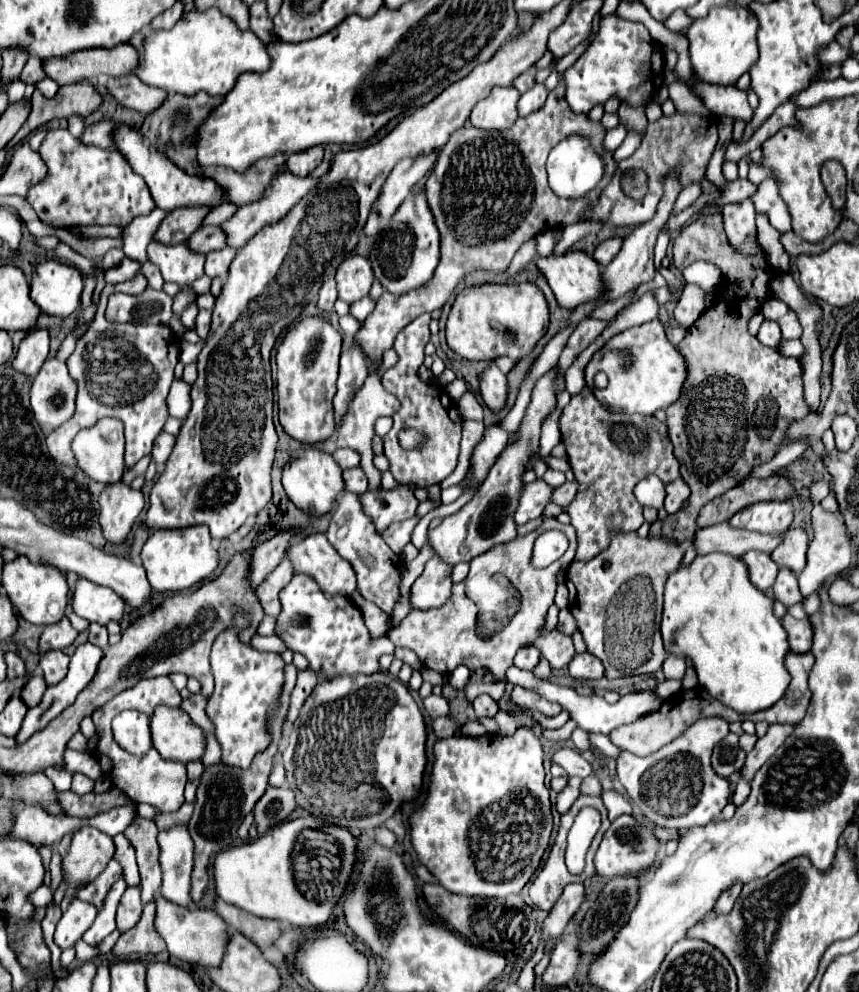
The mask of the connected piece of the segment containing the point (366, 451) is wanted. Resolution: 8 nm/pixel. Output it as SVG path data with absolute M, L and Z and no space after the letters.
M372 373L366 377L366 381L362 383L362 387L356 391L354 399L350 401L350 409L348 413L344 415L342 423L340 423L340 429L336 429L336 447L350 447L354 451L360 453L362 457L362 467L364 467L364 473L368 479L376 479L376 483L372 483L370 491L380 487L380 471L374 467L372 463L372 457L374 457L374 451L372 451L372 437L374 437L374 423L378 417L388 417L388 415L394 415L398 411L400 403L398 399L388 393L380 381L380 375Z

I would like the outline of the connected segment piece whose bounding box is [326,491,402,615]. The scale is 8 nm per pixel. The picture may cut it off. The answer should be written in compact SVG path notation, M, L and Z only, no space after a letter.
M344 491L338 497L338 507L332 515L330 529L328 529L328 541L334 545L334 549L350 561L350 565L356 571L358 577L358 591L372 603L376 603L384 613L392 613L398 597L400 597L400 573L402 573L402 561L396 557L396 553L384 543L384 539L378 535L372 519L364 513L360 495Z

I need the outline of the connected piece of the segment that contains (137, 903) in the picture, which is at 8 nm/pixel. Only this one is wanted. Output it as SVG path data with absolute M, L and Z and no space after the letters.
M128 887L120 899L118 913L116 913L116 925L120 931L132 929L142 915L142 901L140 901L140 889Z

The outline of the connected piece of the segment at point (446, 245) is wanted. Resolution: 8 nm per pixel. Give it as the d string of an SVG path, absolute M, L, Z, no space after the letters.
M560 81L560 83L558 83L558 87L550 91L550 95L548 95L548 99L546 99L544 107L540 107L536 113L532 113L532 115L528 115L528 117L520 117L520 119L518 119L518 121L516 121L510 129L506 129L506 131L488 131L488 133L486 133L486 131L482 131L482 129L474 129L474 127L470 127L470 129L460 127L458 131L454 131L454 133L452 133L452 137L448 139L448 143L440 149L440 153L438 153L438 161L434 163L432 171L428 173L428 181L426 181L426 197L428 197L428 205L432 207L432 213L434 213L436 225L440 227L442 253L444 253L444 257L446 257L446 259L450 259L450 261L446 261L446 263L452 263L452 265L460 267L460 269L454 269L456 273L462 273L462 275L470 275L470 273L474 273L474 271L504 273L504 271L508 269L508 265L510 265L512 257L516 255L516 251L518 251L518 247L520 247L522 243L526 243L528 239L536 237L538 233L542 233L542 231L546 231L546 229L564 227L564 225L570 225L570 223L580 221L580 215L582 215L582 211L586 211L586 209L588 209L588 203L592 203L592 201L596 201L596 199L598 199L598 193L600 193L602 185L598 185L598 189L594 189L590 195L586 195L586 197L582 197L582 199L564 199L564 197L558 197L558 195L556 195L556 193L548 187L546 167L544 167L544 165L546 165L548 153L552 151L552 147L556 147L556 143L560 143L562 139L566 139L568 135L580 135L580 137L588 139L590 143L594 143L594 145L598 147L598 145L602 145L602 139L604 139L604 135L606 135L600 123L594 123L594 125L592 125L592 123L586 119L586 115L570 111L570 107L568 107L568 103L566 103L566 97L564 97L564 91L566 91L566 89L564 89L564 81Z

